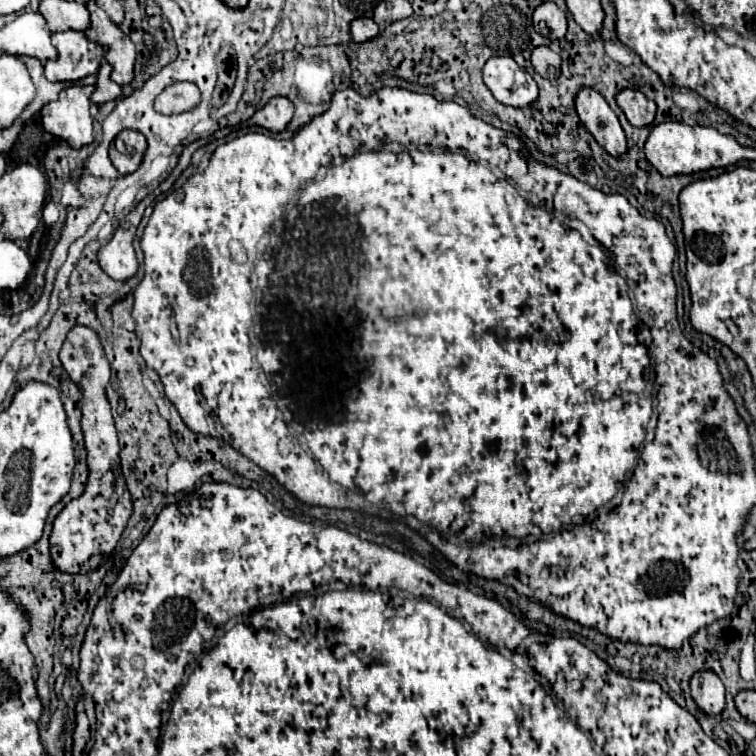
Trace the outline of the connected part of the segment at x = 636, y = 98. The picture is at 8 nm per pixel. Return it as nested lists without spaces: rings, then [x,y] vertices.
[[[624,89],[622,93],[618,93],[618,105],[624,111],[630,125],[634,125],[634,127],[652,125],[654,115],[656,115],[656,103],[650,101],[640,91]]]

